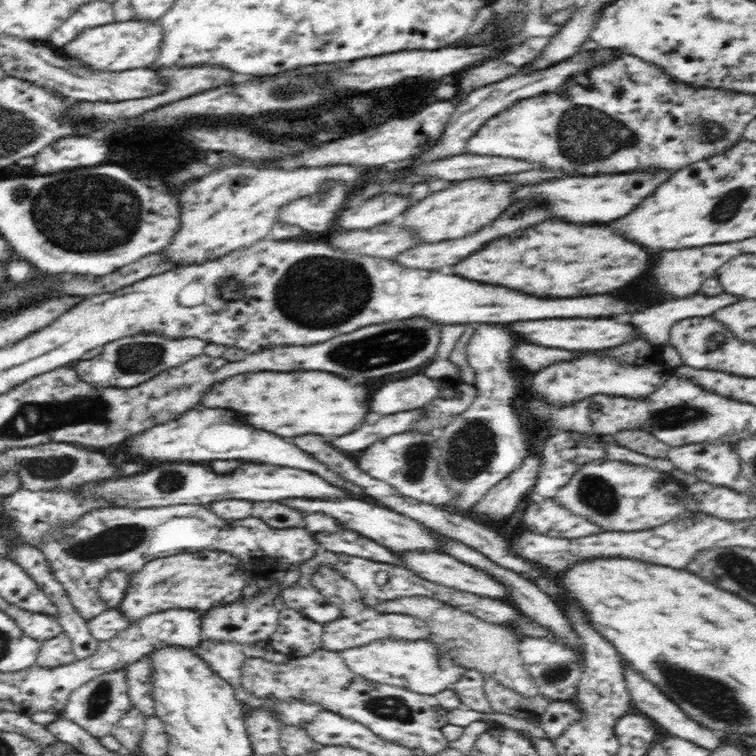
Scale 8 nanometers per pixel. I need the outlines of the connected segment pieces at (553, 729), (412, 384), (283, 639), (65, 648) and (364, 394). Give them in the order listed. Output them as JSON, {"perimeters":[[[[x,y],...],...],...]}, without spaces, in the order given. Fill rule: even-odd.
{"perimeters":[[[[552,701],[546,712],[538,718],[538,726],[544,730],[546,737],[553,741],[562,736],[570,724],[576,724],[582,715],[583,712],[574,702]]],[[[422,374],[388,382],[372,394],[370,410],[382,416],[422,408],[440,394],[440,382]]],[[[291,608],[280,611],[279,623],[268,644],[290,658],[305,657],[322,649],[323,624],[310,620]]],[[[65,632],[41,642],[36,665],[45,668],[57,668],[60,665],[73,664],[76,659],[70,638]]],[[[254,372],[214,384],[200,406],[234,410],[254,428],[274,432],[282,438],[304,434],[344,436],[362,426],[368,414],[368,396],[370,392],[364,386],[352,386],[328,372]]]]}

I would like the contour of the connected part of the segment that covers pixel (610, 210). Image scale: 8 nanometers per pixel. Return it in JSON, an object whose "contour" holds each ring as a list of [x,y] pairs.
{"contour":[[[669,170],[656,172],[632,172],[632,174],[616,174],[616,176],[566,176],[558,180],[544,180],[540,184],[518,186],[512,194],[512,202],[518,200],[538,200],[548,204],[552,218],[572,222],[572,224],[596,224],[596,222],[612,222],[616,218],[626,216],[640,204],[654,188],[670,180]]]}

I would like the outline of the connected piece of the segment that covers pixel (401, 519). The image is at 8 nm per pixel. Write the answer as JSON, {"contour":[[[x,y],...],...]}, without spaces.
{"contour":[[[288,498],[282,500],[280,504],[286,504],[294,510],[300,510],[304,514],[326,514],[326,516],[333,516],[338,522],[348,530],[360,533],[366,538],[371,538],[374,542],[388,547],[394,552],[402,552],[402,550],[440,550],[436,538],[432,536],[432,530],[424,530],[424,526],[412,518],[402,516],[399,511],[384,506],[372,506],[366,504],[368,500],[352,500],[352,498],[344,498],[344,500],[308,500],[308,498]]]}

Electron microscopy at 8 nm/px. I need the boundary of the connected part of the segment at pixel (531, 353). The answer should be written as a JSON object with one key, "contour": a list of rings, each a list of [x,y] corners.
{"contour":[[[518,342],[514,346],[514,358],[528,370],[528,372],[538,372],[542,368],[552,366],[554,362],[564,362],[564,360],[574,360],[578,356],[584,356],[586,352],[566,352],[566,350],[554,350],[554,348],[540,348],[528,342]]]}

